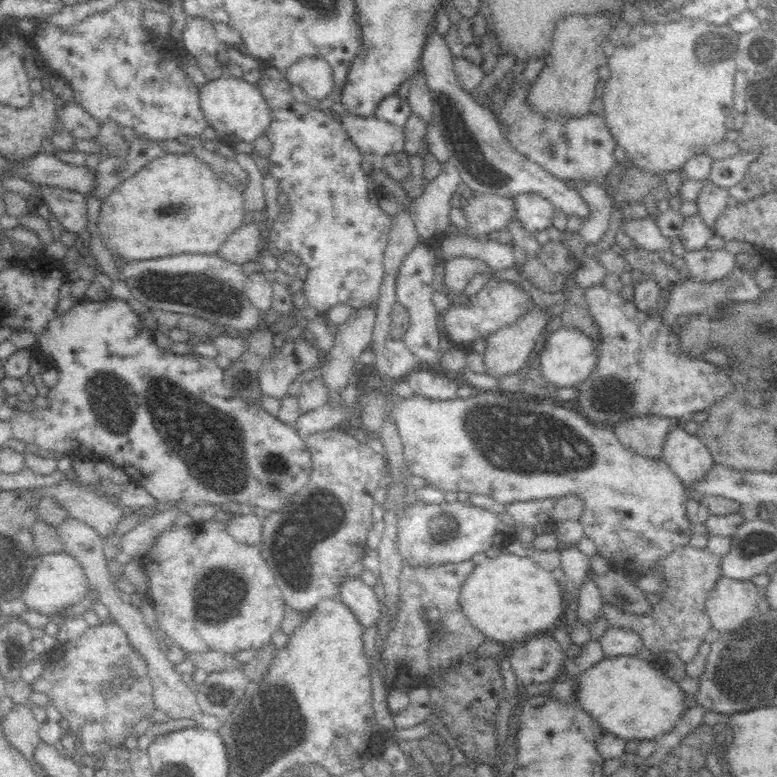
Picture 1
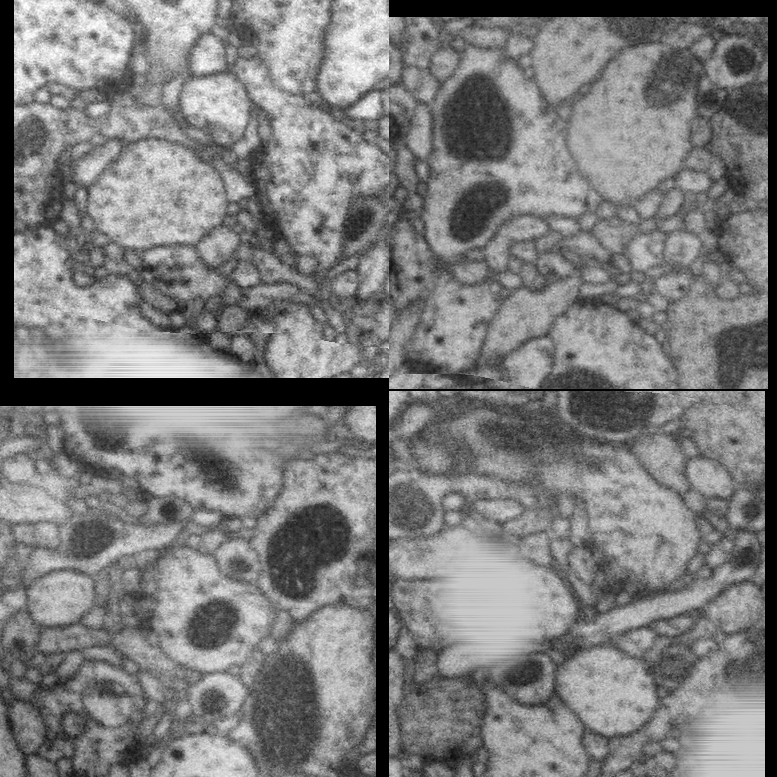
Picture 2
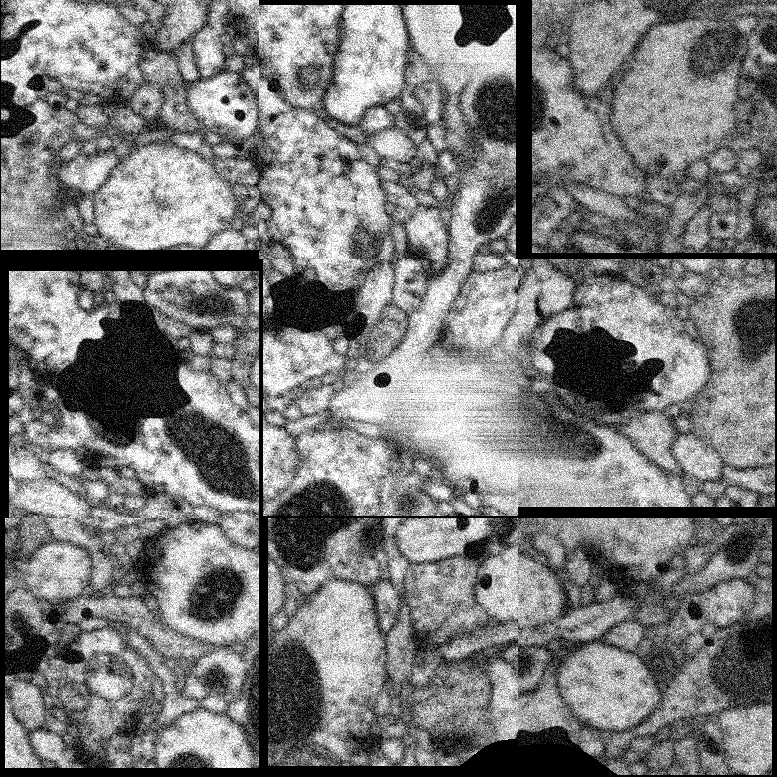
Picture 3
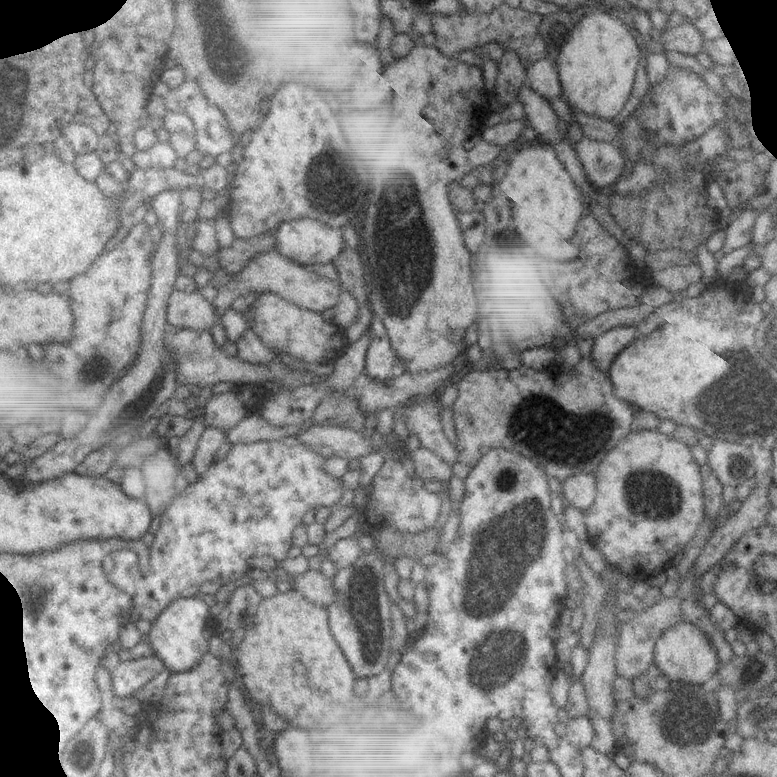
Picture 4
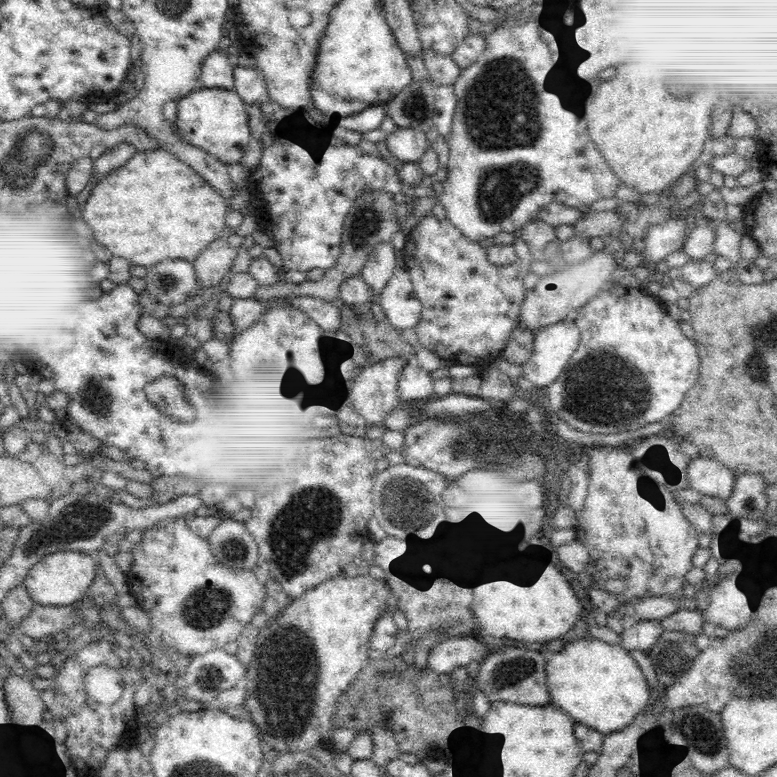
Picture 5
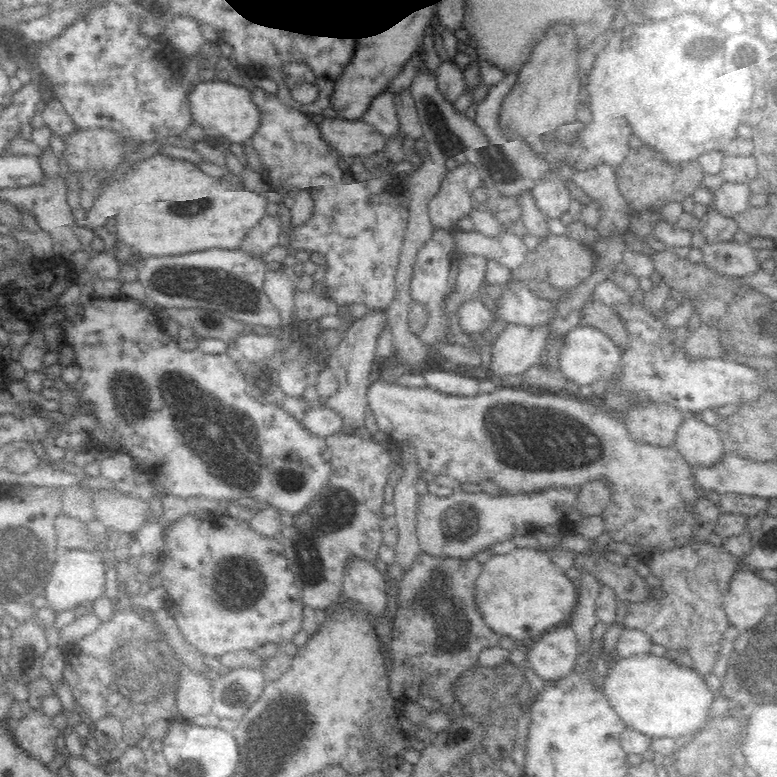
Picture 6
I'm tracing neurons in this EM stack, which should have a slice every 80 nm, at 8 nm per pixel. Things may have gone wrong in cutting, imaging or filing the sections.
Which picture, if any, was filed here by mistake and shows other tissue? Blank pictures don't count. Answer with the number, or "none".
none

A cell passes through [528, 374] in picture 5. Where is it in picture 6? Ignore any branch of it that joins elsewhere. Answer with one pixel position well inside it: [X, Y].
[587, 356]

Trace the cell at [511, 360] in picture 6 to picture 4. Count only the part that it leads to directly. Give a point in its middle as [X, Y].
[267, 271]

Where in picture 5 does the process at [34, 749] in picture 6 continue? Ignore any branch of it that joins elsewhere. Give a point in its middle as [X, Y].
[26, 707]

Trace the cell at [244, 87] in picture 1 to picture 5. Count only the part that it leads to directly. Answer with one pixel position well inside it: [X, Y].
[216, 120]

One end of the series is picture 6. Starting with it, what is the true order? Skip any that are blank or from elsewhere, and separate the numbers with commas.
6, 1, 4, 3, 2, 5

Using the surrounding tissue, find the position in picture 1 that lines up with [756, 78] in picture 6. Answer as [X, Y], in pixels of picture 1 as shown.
[740, 82]

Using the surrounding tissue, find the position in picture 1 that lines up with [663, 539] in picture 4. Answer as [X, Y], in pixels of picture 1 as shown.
[169, 597]

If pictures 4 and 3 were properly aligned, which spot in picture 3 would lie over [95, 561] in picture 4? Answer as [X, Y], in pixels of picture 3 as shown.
[323, 55]

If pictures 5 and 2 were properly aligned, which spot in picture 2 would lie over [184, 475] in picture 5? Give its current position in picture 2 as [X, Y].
[187, 494]

